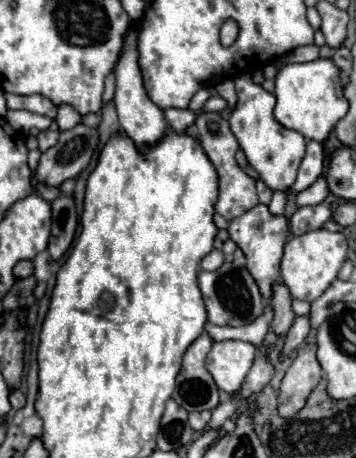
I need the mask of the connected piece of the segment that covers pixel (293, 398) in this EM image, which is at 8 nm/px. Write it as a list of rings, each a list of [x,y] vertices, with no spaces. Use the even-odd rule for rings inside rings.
[[[302,344],[280,384],[280,396],[278,396],[280,416],[288,418],[296,414],[306,404],[308,394],[316,388],[320,378],[322,368],[316,360],[316,344]]]

